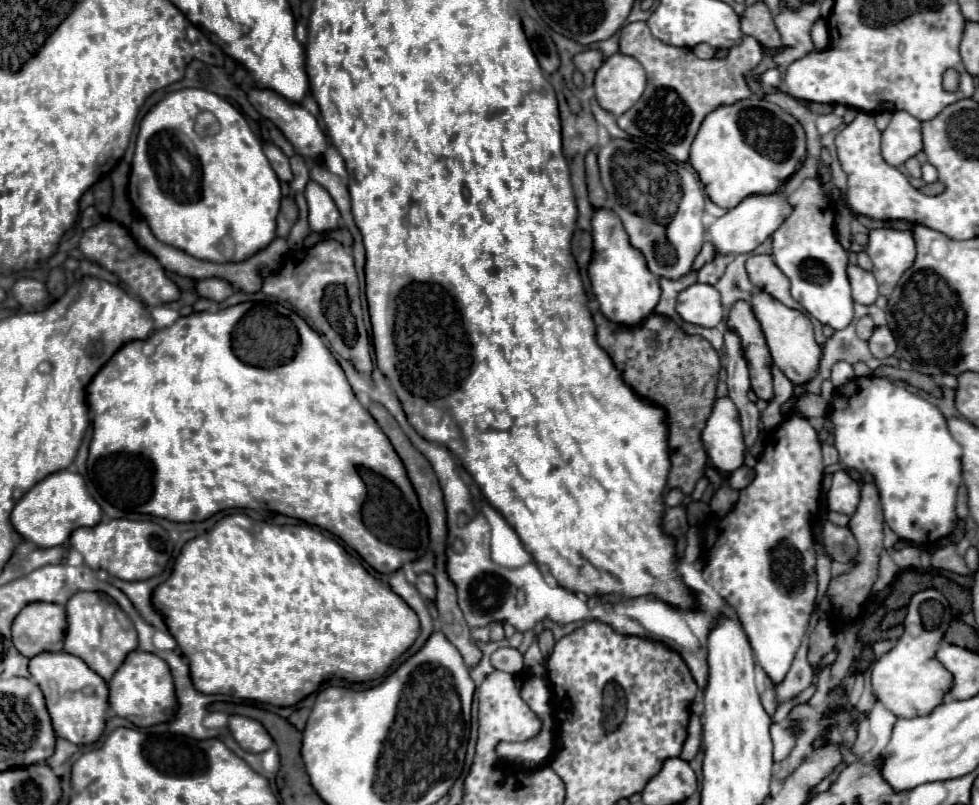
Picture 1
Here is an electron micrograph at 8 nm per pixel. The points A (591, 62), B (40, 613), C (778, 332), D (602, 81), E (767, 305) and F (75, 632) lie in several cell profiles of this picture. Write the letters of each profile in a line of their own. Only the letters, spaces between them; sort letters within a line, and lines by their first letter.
A
B
C E
D
F

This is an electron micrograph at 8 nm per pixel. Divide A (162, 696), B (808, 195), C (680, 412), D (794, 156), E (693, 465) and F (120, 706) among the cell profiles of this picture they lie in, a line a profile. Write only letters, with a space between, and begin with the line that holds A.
A F
B
C E
D

